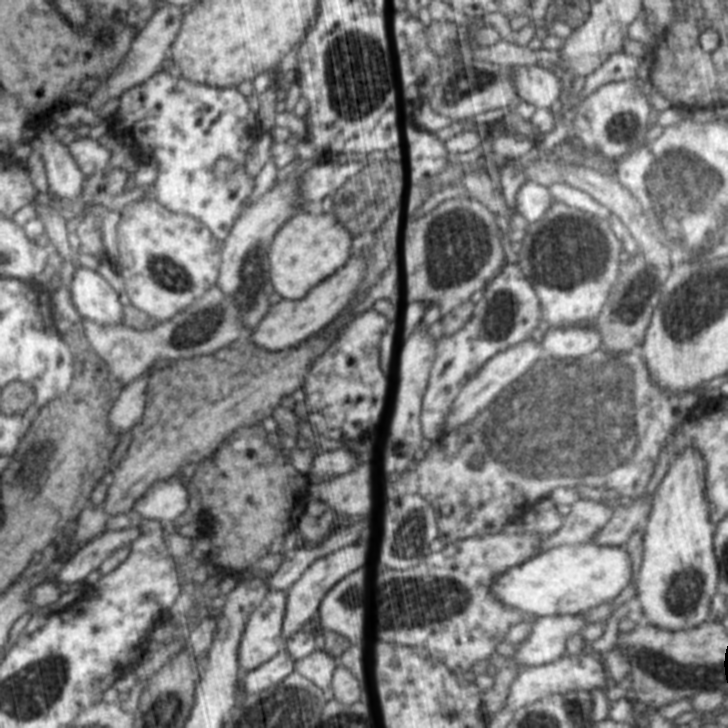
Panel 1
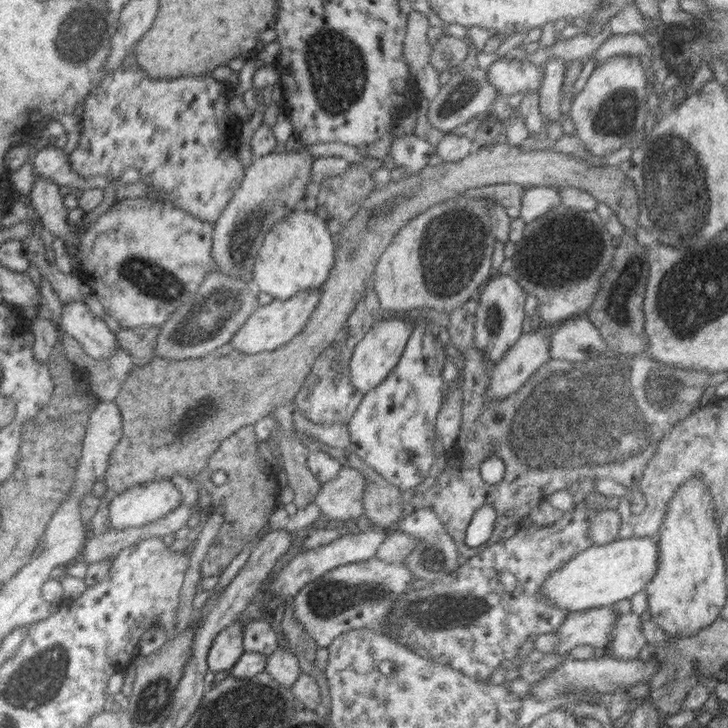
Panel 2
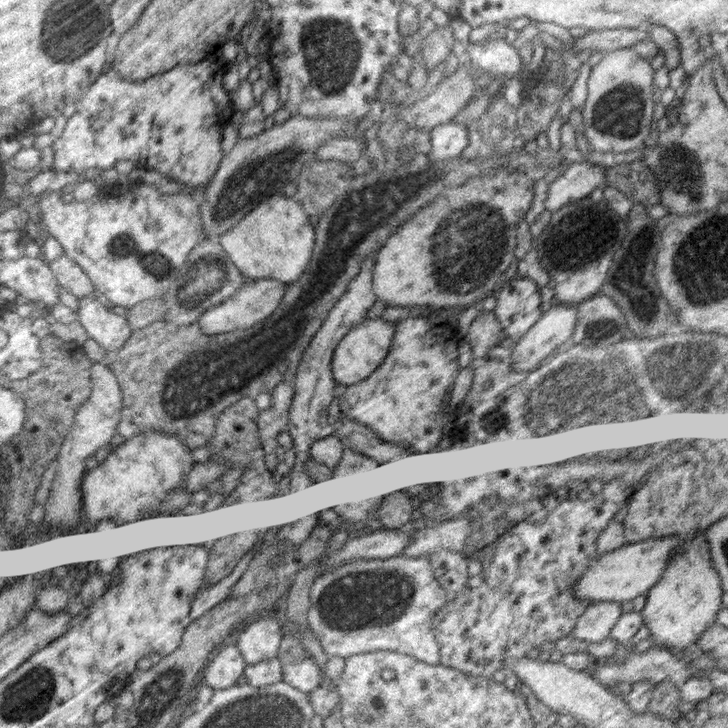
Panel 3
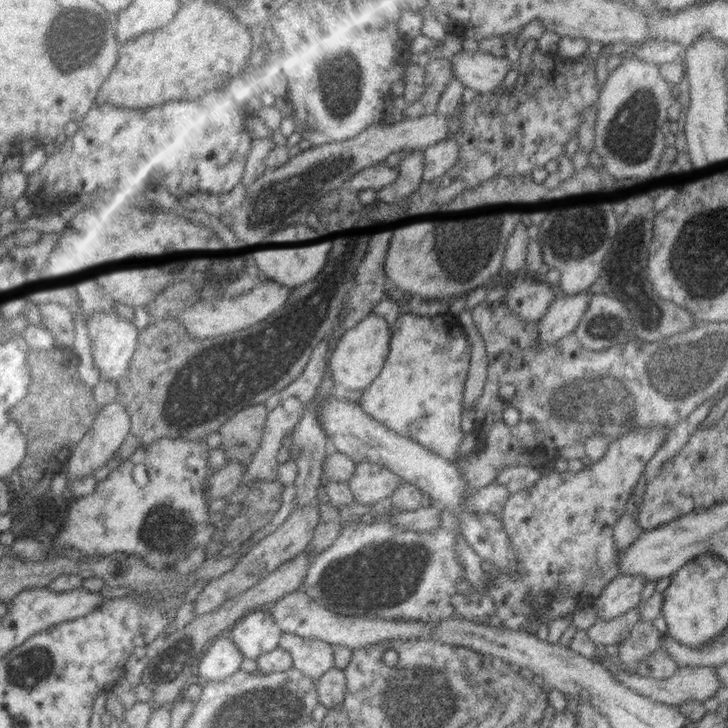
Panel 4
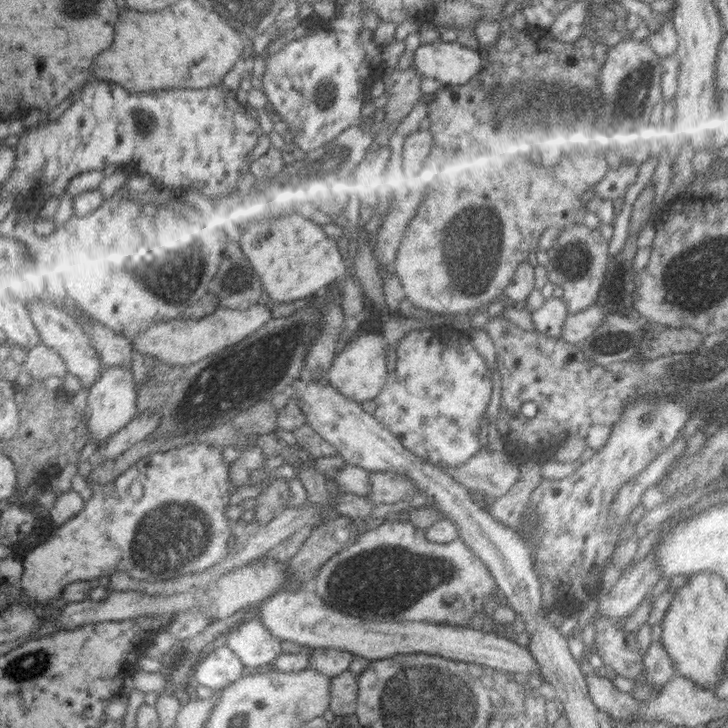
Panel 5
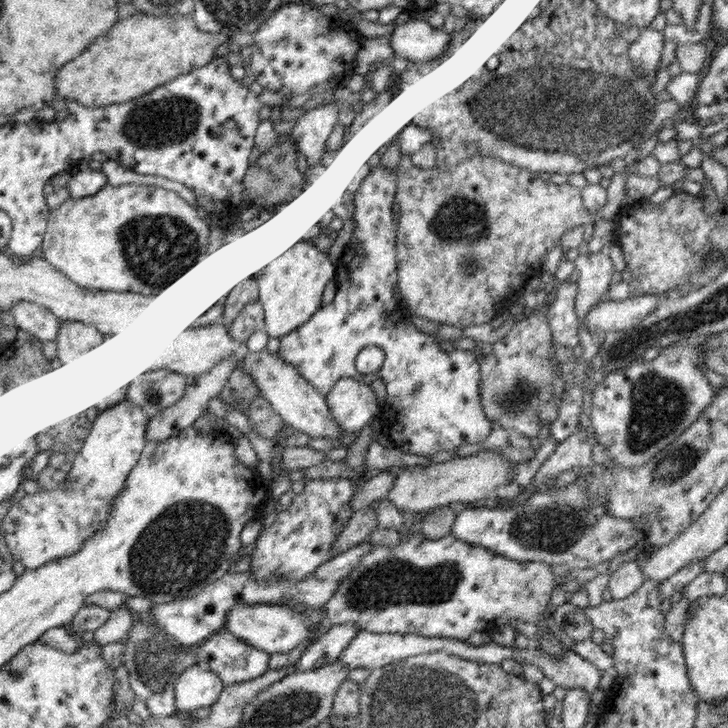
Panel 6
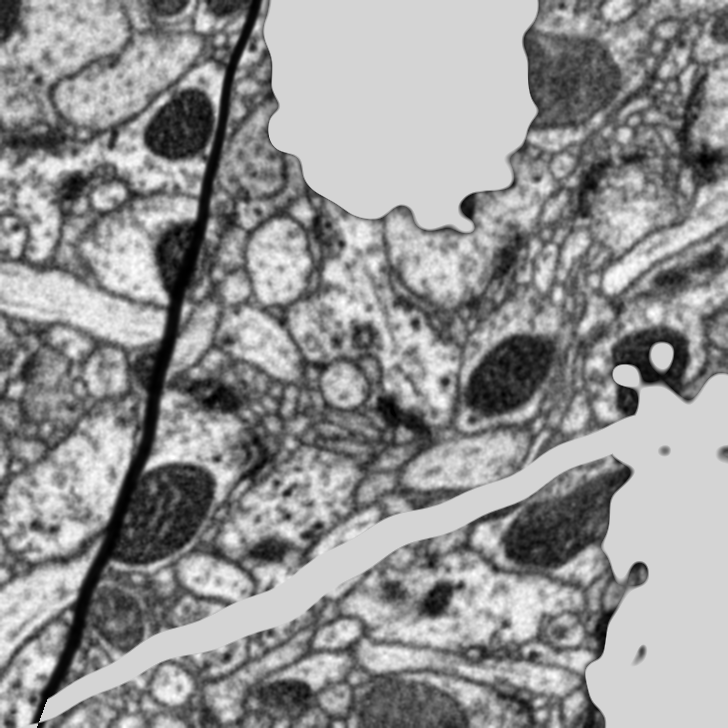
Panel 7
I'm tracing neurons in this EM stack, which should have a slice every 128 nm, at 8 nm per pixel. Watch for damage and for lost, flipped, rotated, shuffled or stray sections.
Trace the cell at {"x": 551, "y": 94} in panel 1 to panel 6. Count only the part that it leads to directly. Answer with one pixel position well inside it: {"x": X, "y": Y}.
{"x": 418, "y": 41}

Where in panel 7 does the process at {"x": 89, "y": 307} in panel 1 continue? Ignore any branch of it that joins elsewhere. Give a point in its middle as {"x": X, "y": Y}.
{"x": 52, "y": 510}

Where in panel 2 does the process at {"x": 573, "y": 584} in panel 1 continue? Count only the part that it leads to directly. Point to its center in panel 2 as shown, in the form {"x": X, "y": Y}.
{"x": 601, "y": 577}

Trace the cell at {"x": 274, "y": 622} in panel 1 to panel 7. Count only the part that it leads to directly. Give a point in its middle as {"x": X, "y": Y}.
{"x": 173, "y": 685}

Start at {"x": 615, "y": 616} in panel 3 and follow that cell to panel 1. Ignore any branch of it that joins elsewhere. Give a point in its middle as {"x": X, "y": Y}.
{"x": 546, "y": 644}

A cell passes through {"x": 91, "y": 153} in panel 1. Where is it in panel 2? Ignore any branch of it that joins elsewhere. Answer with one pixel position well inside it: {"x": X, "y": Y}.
{"x": 53, "y": 163}

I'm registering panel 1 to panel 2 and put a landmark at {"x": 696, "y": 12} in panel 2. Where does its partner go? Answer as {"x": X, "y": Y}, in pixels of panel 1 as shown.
{"x": 700, "y": 33}

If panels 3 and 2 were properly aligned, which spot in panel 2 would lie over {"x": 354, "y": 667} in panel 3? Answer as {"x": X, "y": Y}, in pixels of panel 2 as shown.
{"x": 339, "y": 653}

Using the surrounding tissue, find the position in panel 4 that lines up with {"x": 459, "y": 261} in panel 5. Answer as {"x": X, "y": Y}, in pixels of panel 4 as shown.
{"x": 452, "y": 244}

